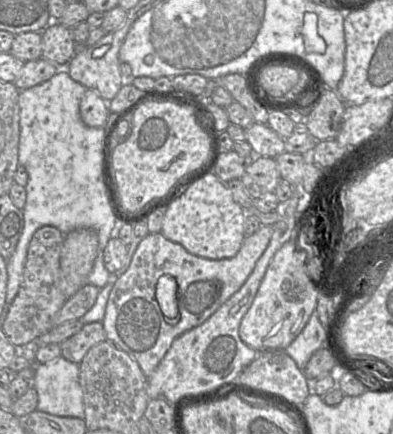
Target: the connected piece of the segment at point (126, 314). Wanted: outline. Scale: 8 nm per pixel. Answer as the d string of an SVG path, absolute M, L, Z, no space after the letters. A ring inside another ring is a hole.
M261 224L257 232L245 237L234 257L212 260L189 253L161 232L149 233L138 244L128 270L116 280L109 294L102 322L107 340L134 358L149 377L177 337L204 323L243 286L272 234L271 226ZM162 275L170 275L177 282L179 317L174 319L166 320L156 300L156 285Z

